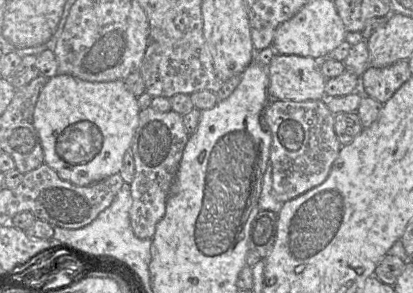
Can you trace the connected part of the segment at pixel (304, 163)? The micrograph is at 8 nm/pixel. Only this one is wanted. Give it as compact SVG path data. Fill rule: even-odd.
M272 100L263 119L272 136L270 162L276 200L287 202L322 184L341 149L334 130L334 115L325 101Z

